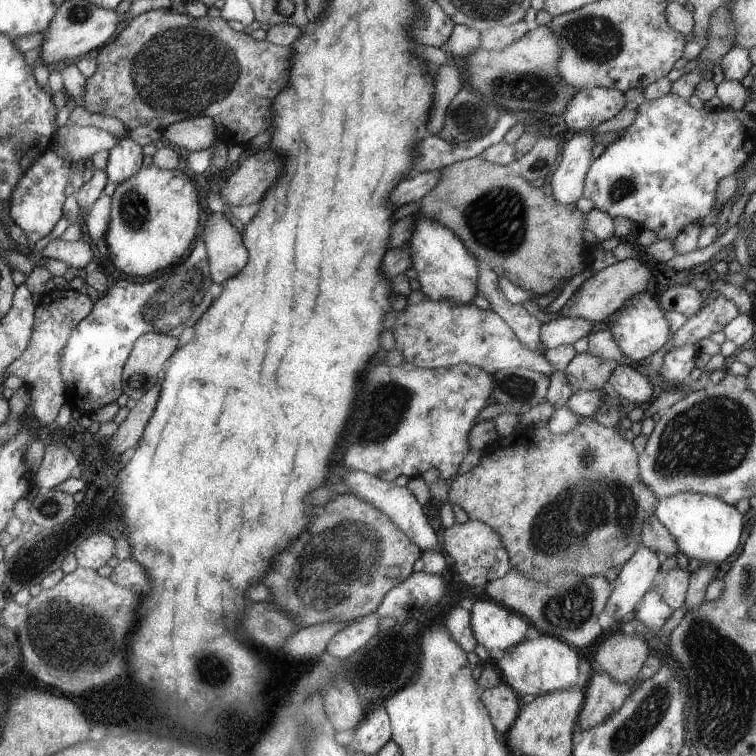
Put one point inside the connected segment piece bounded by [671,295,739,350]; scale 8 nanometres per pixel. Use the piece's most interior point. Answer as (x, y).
(712, 317)

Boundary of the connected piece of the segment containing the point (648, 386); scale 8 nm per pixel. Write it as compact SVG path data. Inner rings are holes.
M619 364L607 380L607 388L619 397L635 402L637 406L646 402L654 392L652 383L646 375L640 373L634 364Z

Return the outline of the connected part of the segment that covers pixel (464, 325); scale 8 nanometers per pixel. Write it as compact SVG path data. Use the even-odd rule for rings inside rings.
M425 296L422 302L407 304L398 314L396 348L406 363L423 369L448 368L457 364L480 365L488 372L522 367L549 376L556 372L544 355L527 351L512 329L492 310L485 311L474 304L454 305L450 301L433 301Z

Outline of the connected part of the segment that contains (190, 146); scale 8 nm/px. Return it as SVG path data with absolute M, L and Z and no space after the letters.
M191 117L171 124L162 135L169 146L180 146L188 152L206 150L218 139L212 117Z

